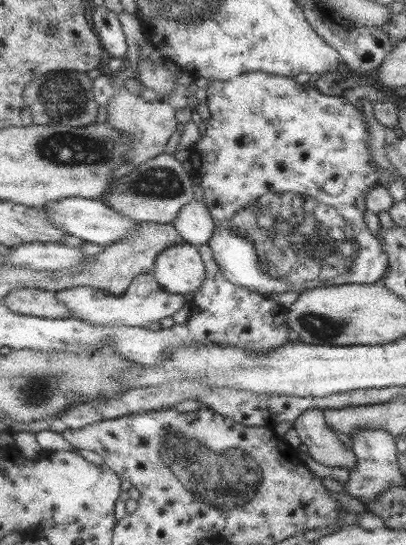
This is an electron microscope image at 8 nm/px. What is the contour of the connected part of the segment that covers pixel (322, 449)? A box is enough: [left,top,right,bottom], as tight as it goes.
[294,409,358,470]

